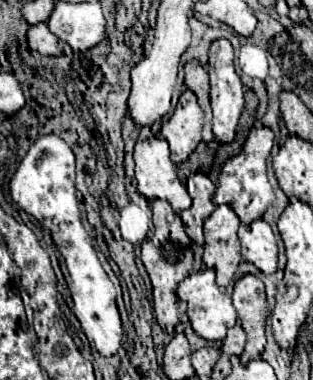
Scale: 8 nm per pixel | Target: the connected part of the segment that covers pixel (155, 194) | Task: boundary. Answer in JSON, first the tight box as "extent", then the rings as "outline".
{"extent":[135,138,191,212],"outline":[[[149,138],[143,142],[137,142],[135,146],[135,178],[137,178],[137,190],[141,196],[149,200],[167,200],[175,212],[187,210],[191,206],[191,198],[185,190],[185,186],[177,178],[177,166],[171,162],[169,144],[163,138]]]}

